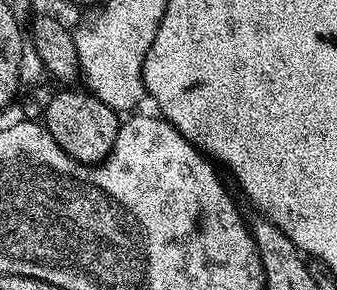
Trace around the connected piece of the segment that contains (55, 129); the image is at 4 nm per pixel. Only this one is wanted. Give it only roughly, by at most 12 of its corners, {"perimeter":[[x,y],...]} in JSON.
{"perimeter":[[59,89],[41,122],[78,163],[103,162],[120,112]]}

